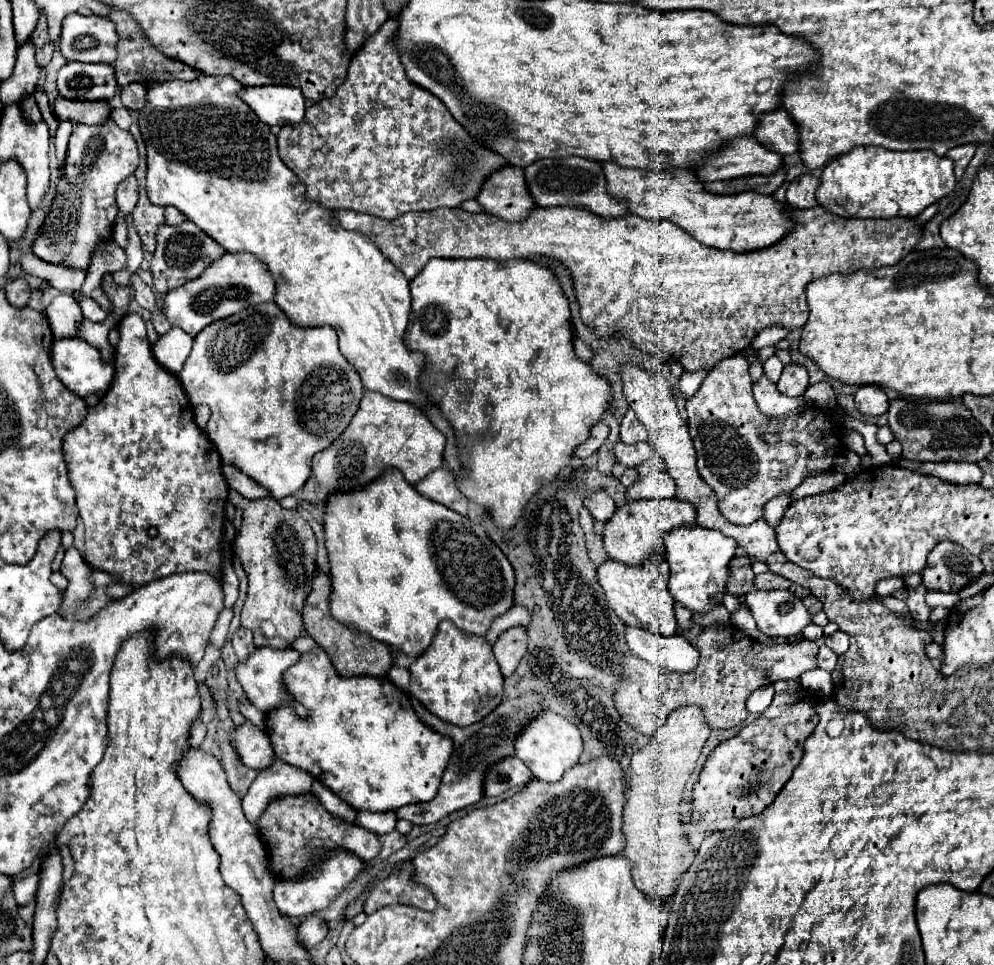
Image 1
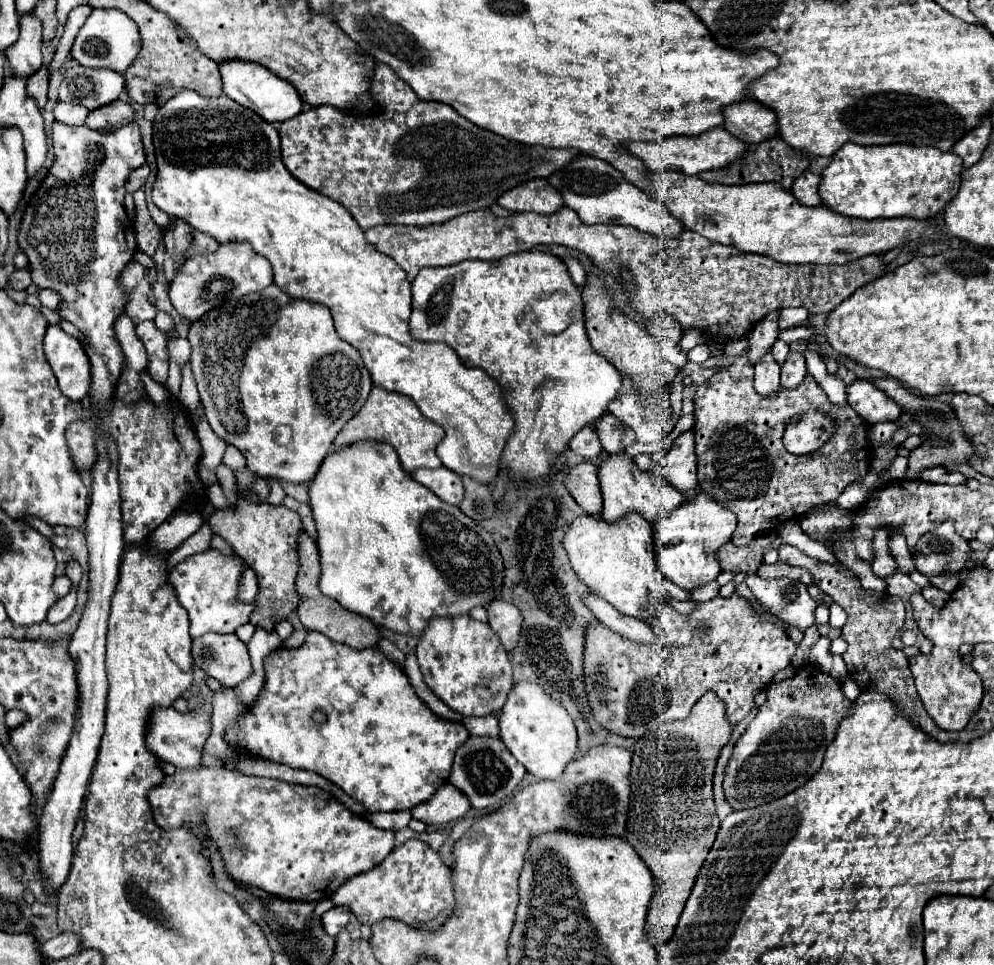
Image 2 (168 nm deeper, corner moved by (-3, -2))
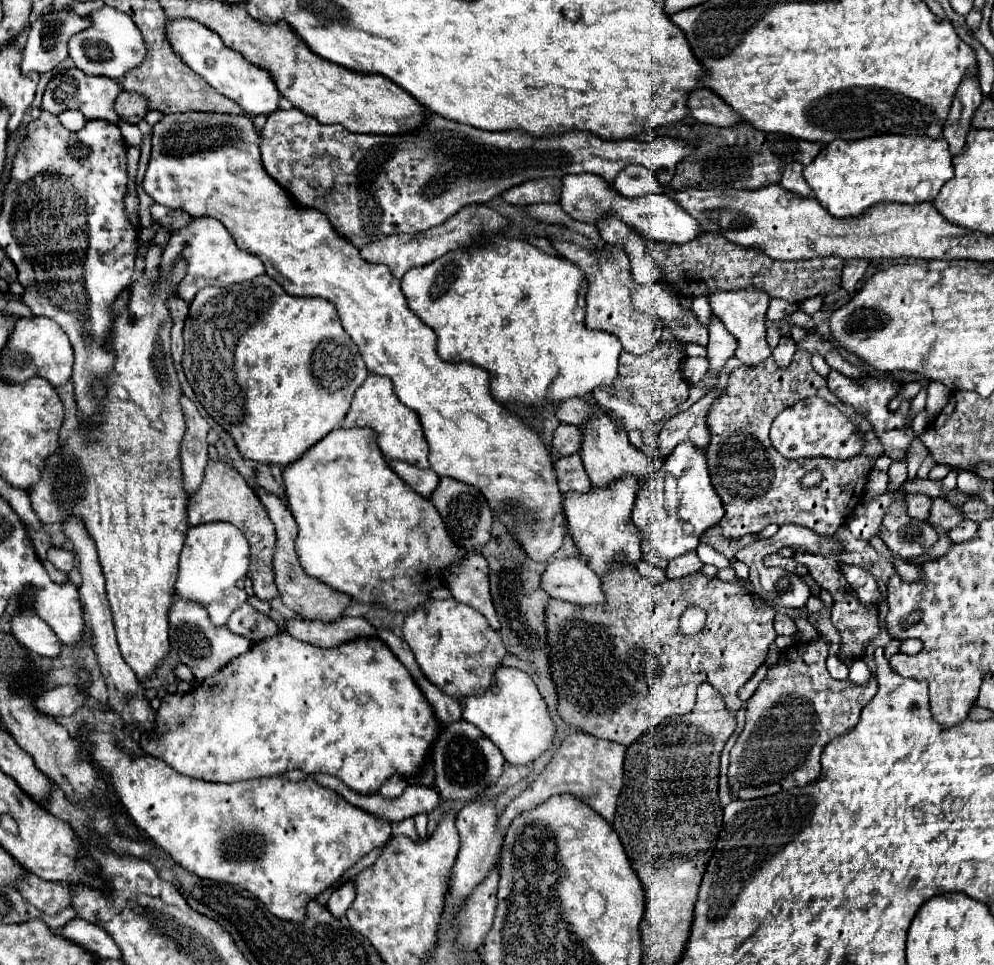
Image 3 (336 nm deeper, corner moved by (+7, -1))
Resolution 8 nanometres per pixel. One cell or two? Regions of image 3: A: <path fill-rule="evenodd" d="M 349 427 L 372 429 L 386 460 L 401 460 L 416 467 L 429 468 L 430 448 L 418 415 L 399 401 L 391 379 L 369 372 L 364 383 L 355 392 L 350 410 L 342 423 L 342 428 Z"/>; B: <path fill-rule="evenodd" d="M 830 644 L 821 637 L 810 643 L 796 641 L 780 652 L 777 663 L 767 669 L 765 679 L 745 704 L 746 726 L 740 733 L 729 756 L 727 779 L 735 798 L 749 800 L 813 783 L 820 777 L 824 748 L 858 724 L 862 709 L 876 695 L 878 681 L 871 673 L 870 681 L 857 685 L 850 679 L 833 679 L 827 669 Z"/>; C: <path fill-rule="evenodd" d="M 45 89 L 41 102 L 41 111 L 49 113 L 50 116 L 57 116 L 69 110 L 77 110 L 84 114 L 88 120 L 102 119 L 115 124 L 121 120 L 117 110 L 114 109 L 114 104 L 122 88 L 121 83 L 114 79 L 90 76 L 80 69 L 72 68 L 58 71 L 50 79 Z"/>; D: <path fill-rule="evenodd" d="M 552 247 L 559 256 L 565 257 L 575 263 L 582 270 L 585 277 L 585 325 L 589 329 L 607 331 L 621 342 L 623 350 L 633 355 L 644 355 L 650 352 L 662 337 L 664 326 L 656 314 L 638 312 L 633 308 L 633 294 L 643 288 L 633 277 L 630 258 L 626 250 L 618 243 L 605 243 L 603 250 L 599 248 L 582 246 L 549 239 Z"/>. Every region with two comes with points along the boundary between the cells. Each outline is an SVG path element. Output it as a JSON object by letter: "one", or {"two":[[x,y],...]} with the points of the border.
{"A":"one","B":"one","C":"one","D":"one"}

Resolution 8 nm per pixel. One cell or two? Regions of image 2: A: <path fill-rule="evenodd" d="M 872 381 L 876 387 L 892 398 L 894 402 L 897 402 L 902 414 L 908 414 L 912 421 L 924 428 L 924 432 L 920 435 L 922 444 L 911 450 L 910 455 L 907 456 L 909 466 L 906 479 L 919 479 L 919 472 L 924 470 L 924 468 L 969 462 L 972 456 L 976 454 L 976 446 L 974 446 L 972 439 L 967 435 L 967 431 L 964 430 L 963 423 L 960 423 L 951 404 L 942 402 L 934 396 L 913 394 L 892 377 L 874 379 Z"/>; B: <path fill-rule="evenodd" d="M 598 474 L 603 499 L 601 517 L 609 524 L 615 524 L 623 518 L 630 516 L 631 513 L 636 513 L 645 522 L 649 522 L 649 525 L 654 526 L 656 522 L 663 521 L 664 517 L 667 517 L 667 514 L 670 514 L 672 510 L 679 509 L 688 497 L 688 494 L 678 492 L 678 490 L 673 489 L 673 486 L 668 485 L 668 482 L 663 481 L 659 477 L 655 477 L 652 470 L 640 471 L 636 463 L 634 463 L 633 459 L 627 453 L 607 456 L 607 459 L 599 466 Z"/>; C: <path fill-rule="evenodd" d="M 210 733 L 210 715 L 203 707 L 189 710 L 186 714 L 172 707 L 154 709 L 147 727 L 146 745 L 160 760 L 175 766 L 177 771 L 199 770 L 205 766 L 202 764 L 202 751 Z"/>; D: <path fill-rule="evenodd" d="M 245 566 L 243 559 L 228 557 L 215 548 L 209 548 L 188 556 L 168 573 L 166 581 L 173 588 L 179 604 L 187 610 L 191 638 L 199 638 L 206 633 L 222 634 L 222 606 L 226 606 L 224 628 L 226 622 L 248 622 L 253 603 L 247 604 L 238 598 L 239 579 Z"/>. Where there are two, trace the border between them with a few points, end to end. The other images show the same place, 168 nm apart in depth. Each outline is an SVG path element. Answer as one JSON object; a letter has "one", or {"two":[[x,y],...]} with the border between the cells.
{"A":"one","B":"one","C":"one","D":"one"}

